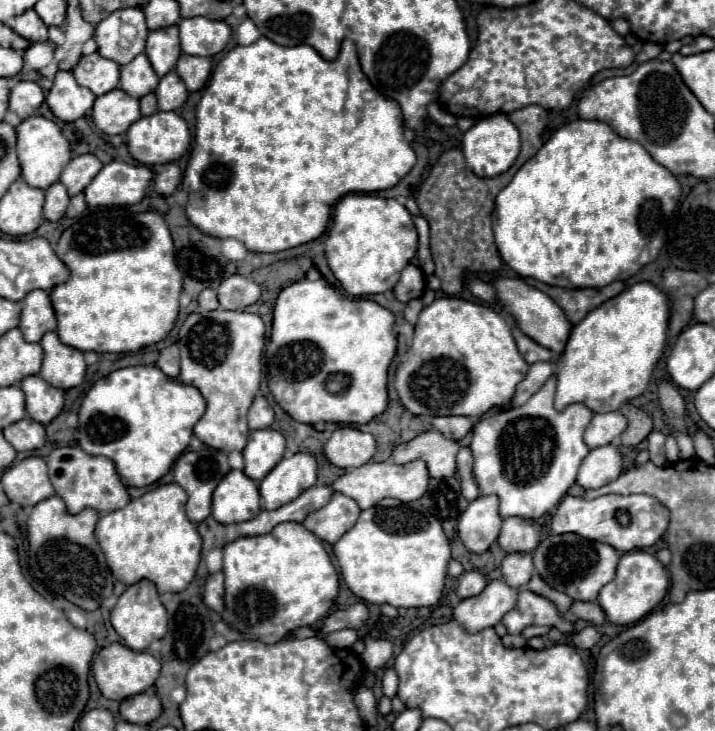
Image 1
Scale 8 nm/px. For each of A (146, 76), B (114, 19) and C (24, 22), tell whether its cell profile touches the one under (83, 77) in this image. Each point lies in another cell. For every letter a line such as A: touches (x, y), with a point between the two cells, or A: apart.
A: touches (119, 76)
B: touches (108, 58)
C: apart

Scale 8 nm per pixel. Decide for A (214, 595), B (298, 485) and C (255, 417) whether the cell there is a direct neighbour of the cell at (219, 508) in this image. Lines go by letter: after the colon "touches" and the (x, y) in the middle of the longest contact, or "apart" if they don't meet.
A: apart
B: touches (259, 495)
C: apart

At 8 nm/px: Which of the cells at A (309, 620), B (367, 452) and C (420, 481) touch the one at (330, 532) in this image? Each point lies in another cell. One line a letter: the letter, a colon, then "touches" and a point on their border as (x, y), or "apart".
A: touches (311, 532)
B: apart
C: touches (350, 498)

